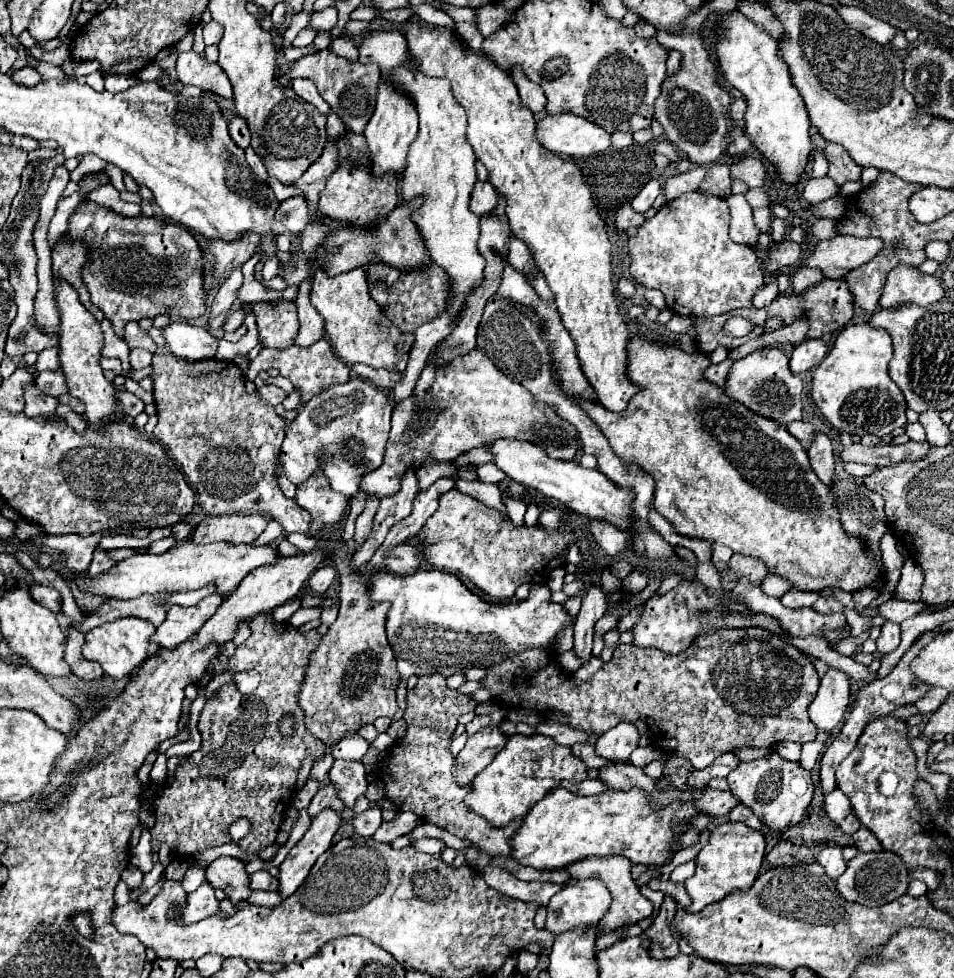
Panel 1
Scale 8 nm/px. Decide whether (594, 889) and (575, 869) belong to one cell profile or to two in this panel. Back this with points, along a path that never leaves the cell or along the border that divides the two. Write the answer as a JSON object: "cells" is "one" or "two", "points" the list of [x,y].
{"cells":"two","points":[[578,879],[597,878],[598,880],[601,880],[610,891],[611,906],[608,908],[608,913],[601,919],[599,925],[595,927]]}

